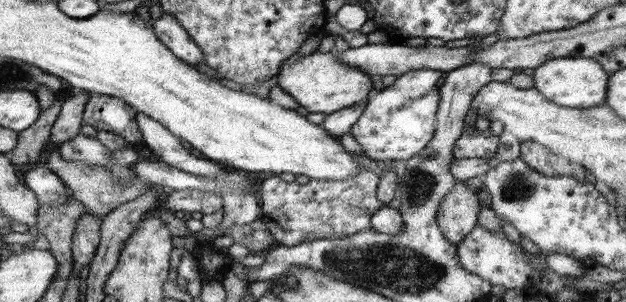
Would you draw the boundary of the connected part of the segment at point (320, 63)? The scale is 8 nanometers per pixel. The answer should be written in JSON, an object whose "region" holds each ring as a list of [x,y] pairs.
{"region":[[[335,49],[326,53],[316,50],[304,56],[299,53],[292,54],[280,66],[276,76],[277,85],[312,113],[331,114],[352,104],[361,103],[374,90],[370,75],[343,62]]]}

